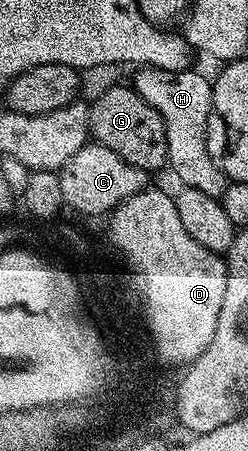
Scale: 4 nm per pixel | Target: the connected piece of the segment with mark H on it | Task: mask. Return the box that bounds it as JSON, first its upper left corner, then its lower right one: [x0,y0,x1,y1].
[132,66,228,199]

